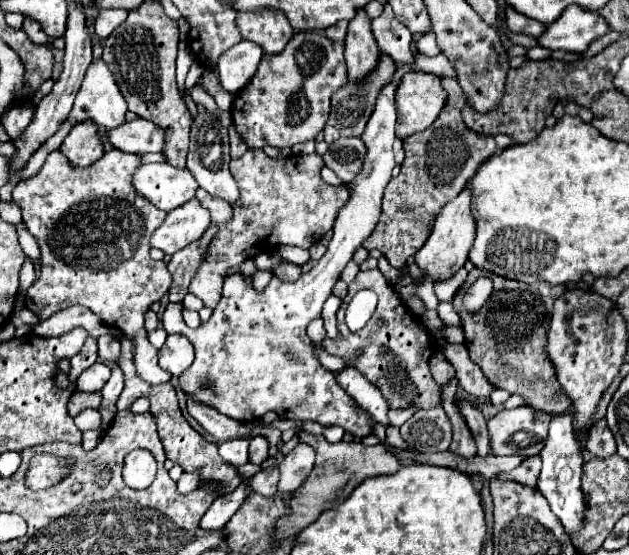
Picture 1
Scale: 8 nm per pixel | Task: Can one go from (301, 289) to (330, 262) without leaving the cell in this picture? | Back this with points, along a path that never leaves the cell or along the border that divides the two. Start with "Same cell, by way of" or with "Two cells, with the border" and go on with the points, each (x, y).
Same cell, by way of (319, 281)

